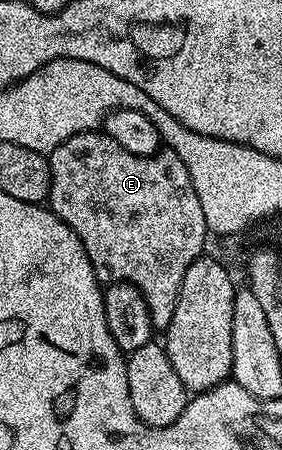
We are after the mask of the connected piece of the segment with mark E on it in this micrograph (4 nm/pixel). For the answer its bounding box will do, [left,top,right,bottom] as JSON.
[47,129,210,329]

